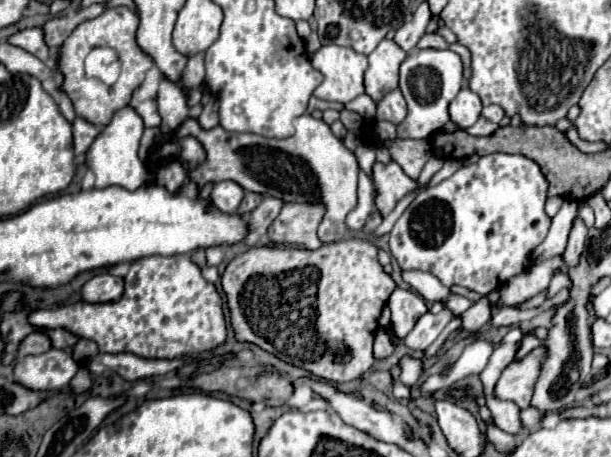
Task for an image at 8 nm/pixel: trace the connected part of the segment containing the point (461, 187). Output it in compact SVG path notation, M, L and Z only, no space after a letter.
M495 152L495 154L487 154L483 158L479 158L477 162L473 164L465 164L461 166L451 178L443 180L441 184L437 186L429 186L427 190L423 190L413 202L411 206L403 212L403 216L395 222L393 230L391 230L391 238L389 238L389 248L391 248L391 254L393 258L397 260L397 264L401 266L401 270L423 270L423 272L431 272L435 274L445 286L463 286L463 288L469 288L477 294L489 294L491 290L495 288L501 288L509 278L521 274L529 262L531 262L531 254L533 250L545 240L547 232L549 232L549 226L551 226L551 218L545 214L545 202L547 202L547 188L549 188L549 182L547 178L543 176L539 164L527 156L521 156L521 154L503 154L503 152Z

